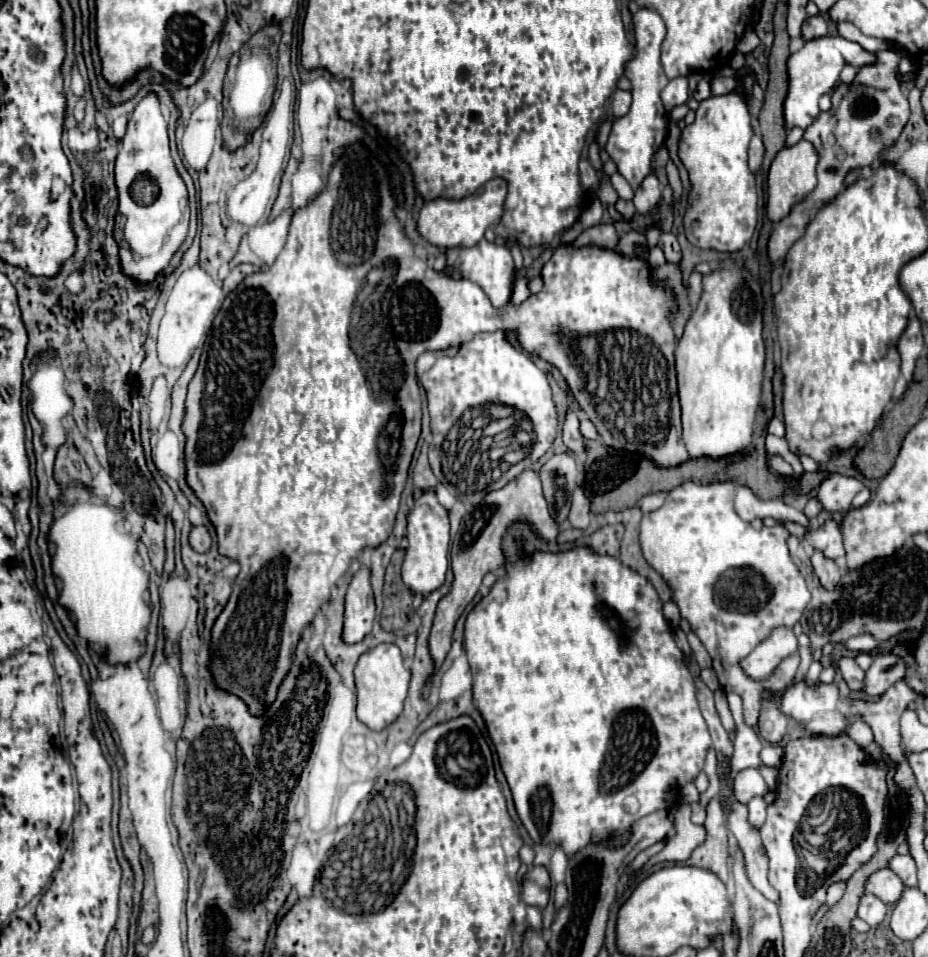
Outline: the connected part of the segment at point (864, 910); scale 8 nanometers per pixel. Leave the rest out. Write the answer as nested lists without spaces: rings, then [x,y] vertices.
[[[864,894],[860,898],[860,904],[858,904],[858,916],[874,928],[884,920],[886,904],[880,898],[872,896],[872,894]]]

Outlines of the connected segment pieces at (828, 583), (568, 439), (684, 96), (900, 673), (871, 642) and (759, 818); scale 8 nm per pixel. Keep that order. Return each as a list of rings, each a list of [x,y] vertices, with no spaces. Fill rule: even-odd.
[[[820,552],[812,554],[812,568],[814,568],[814,574],[820,578],[820,584],[826,590],[834,590],[836,584],[840,582],[840,578],[842,578],[842,572],[834,564],[834,560],[828,560],[828,558],[820,556]]]
[[[566,408],[566,414],[564,414],[562,440],[564,440],[564,444],[566,444],[572,452],[578,452],[578,454],[584,452],[584,438],[582,438],[582,434],[578,432],[578,418],[576,418],[576,414],[574,414],[572,408]]]
[[[678,76],[668,82],[668,86],[662,90],[662,102],[666,110],[670,112],[674,106],[684,104],[688,100],[688,78]]]
[[[894,654],[874,656],[872,666],[866,670],[862,692],[868,696],[882,696],[894,682],[904,678],[904,662]]]
[[[860,634],[860,636],[854,636],[854,638],[846,640],[844,646],[850,652],[874,652],[878,642],[872,636],[868,636],[868,634]]]
[[[762,796],[758,798],[752,798],[748,802],[748,822],[754,826],[754,828],[760,828],[766,820],[766,802]]]

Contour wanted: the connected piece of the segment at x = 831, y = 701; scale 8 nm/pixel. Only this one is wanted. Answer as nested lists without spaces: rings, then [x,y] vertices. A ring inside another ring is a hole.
[[[806,682],[788,688],[778,704],[786,716],[800,722],[808,732],[826,736],[838,736],[848,730],[848,714],[840,706],[834,684],[810,688]]]

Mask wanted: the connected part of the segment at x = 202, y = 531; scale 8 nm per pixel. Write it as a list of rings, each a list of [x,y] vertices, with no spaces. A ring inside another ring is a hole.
[[[194,526],[190,532],[190,546],[194,552],[206,552],[212,544],[212,538],[204,526]]]

